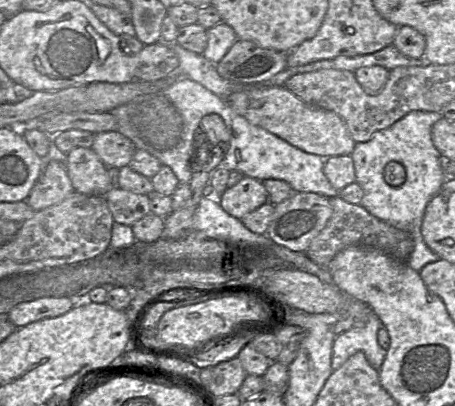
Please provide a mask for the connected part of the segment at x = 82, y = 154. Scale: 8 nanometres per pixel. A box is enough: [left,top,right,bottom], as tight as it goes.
[66,147,111,196]

